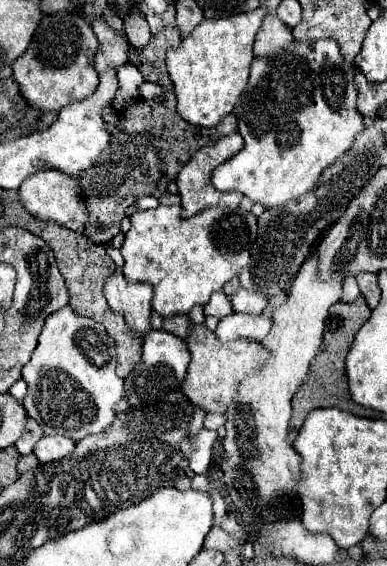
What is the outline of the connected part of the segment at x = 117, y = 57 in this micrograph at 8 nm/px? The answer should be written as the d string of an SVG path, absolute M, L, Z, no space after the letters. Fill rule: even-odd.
M100 18L92 20L92 30L98 38L98 52L96 52L98 74L128 62L128 40L124 34L118 34L112 26L108 26Z

